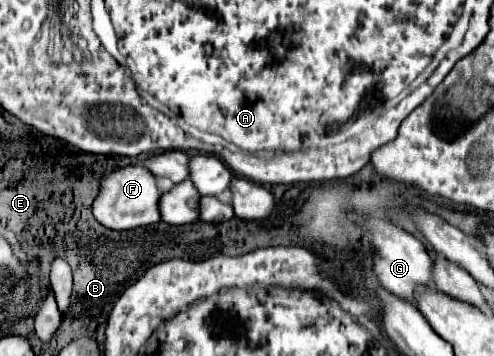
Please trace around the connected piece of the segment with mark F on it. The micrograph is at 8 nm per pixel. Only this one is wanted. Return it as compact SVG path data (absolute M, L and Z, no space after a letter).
M124 166L100 178L100 190L92 202L92 214L102 226L112 230L148 226L160 222L158 198L160 190L156 188L156 180L148 170L144 170L144 166Z

